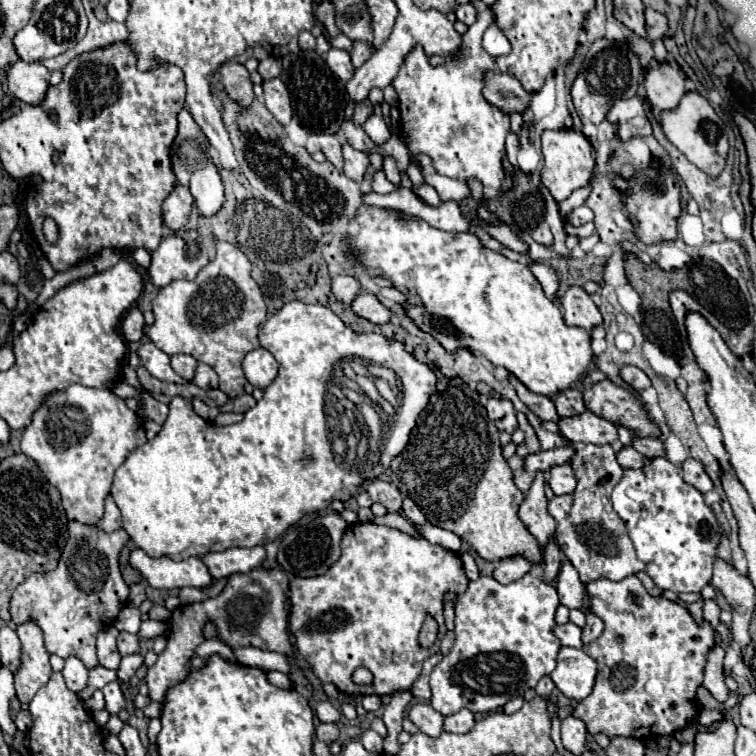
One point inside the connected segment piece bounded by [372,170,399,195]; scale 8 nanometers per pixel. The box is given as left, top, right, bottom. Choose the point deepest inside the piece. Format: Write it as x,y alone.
380,184

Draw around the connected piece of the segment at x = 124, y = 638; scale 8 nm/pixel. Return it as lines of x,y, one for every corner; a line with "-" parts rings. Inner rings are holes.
122,632
118,636
118,650
122,656
128,656
128,654
136,654
140,652
140,638
138,634
130,634
130,632

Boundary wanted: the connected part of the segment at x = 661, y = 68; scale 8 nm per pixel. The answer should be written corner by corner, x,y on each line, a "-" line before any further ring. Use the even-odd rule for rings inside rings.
658,64
648,68
642,84
646,88
648,102
660,112
678,108
682,96
686,94
684,76
670,64

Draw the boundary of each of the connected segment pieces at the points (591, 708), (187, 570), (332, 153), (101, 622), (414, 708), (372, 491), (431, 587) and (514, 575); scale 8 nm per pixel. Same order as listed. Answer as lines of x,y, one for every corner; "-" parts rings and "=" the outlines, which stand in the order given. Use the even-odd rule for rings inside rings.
628,576
620,582
600,578
590,582
586,590
592,600
590,610
604,620
604,632
586,648
586,652
598,662
598,676
592,694
578,702
574,716
586,722
590,734
606,734
608,738
626,736
644,742
670,736
686,728
698,714
696,690
702,686
706,658
716,646
714,628
708,622
696,624
692,614
682,604
650,596
636,576
=
136,548
130,554
130,564
142,572
154,588
208,588
212,584
212,576
206,564
200,558
186,558
182,562
170,558
150,558
144,550
=
312,134
312,136
308,138
306,148
308,148
310,154
314,154
316,150
322,150
324,156
328,158
328,162
332,162
338,170
342,170
342,166
344,166
342,144
338,142
336,136
332,136
332,134
=
68,522
68,542
62,558
52,572
32,574
12,592
10,614
14,624
36,620
44,632
44,644
50,654
62,658
76,656
86,668
98,666
96,636
104,626
114,624
120,610
128,604
130,586
120,574
120,550
128,542
128,534
120,528
116,532
102,532
96,524
=
416,702
408,708
408,720
414,722
420,732
428,734
428,736
440,736
442,734
442,724
444,724
444,716
440,712
436,712
430,704
426,702
=
372,480
366,488
366,492
370,494
370,498
374,502
380,502
388,508
388,512
398,512
402,510
402,494
398,492
398,488
390,482
382,482
382,480
=
366,522
366,524
354,524
348,528
348,532
344,534
344,540
342,540
342,556
340,560
324,574
324,576
316,576
316,578
292,578
290,580
290,592
288,592
288,598
292,602
292,608
290,608
290,632
294,634
296,638
296,650
312,664
314,668
314,674
322,680
322,684
328,684
332,682
340,692
346,692
346,694
360,694
360,696
366,696
366,694
378,694
378,696
384,696
384,694
394,694
394,692
400,692
400,690
408,690
414,680
420,676
422,672
422,662
436,654
440,650
440,640
442,636
446,634
446,626
444,626
444,616
442,616
442,610
444,610
444,592
456,592
456,594
462,594
464,588
468,588
468,578
464,574
464,566
462,566
462,560
458,554
442,548
442,546
434,546
430,544
426,538
412,538
400,530
394,530
394,528
386,528
386,526
378,526
374,522
-
430,614
436,618
438,626
440,626
440,634
438,634
438,640
430,646
430,648
422,648
418,644
418,632
422,628
422,622
424,622
424,616
-
356,668
368,668
374,676
374,682
370,686
358,686
354,684
352,680
352,672
=
510,556
502,558
494,570
494,578
500,584
510,584
514,580
520,580
524,574
528,574
532,564
524,556

